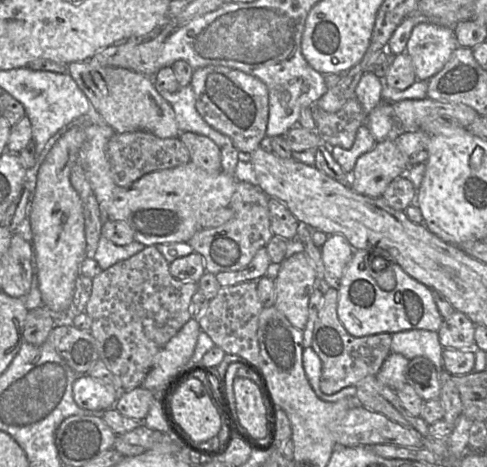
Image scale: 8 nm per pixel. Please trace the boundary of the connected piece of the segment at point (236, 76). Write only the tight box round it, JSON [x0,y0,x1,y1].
[190,65,269,155]

